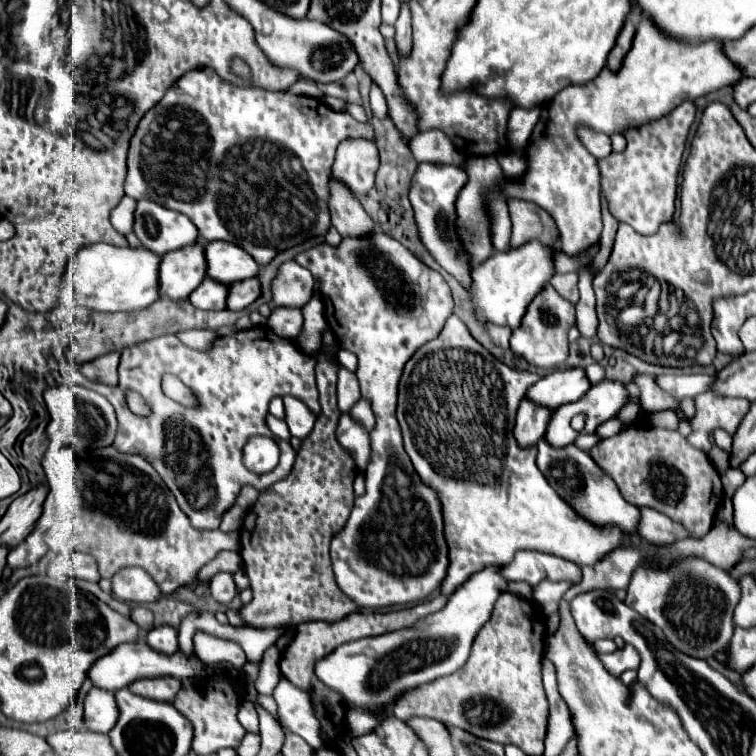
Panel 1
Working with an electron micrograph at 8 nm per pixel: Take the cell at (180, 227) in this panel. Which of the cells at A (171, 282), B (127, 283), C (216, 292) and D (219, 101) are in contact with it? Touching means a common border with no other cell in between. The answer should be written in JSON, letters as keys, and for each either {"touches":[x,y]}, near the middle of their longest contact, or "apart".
{"A":{"touches":[180,248]},"B":{"touches":[151,251]},"C":"apart","D":{"touches":[176,211]}}

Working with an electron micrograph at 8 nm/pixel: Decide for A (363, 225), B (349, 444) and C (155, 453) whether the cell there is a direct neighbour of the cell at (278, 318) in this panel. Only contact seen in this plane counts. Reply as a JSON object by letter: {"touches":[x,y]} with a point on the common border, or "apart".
{"A":"apart","B":"apart","C":{"touches":[281,335]}}

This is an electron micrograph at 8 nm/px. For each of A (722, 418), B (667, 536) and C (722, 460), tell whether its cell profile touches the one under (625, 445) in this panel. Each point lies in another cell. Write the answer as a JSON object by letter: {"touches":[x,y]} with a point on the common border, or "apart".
{"A":{"touches":[696,447]},"B":{"touches":[668,517]},"C":{"touches":[713,465]}}

